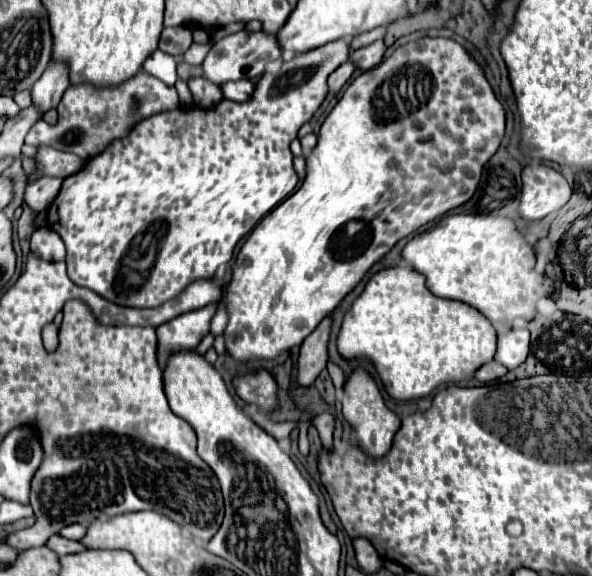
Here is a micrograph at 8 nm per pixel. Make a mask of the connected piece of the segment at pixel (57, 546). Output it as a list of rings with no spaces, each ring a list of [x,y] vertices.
[[[55,535],[53,539],[49,539],[47,547],[53,549],[53,551],[57,551],[59,555],[71,555],[71,553],[87,551],[87,547],[81,541],[71,541],[71,539],[65,539],[65,537],[59,537],[59,535]]]

